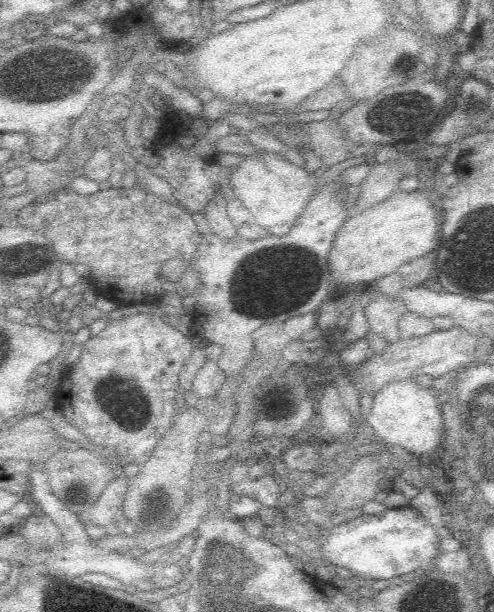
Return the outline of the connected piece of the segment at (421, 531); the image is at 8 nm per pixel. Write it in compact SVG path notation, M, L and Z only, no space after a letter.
M412 507L388 509L382 517L360 515L320 535L324 557L330 563L350 569L364 579L390 579L396 575L412 573L420 567L428 567L430 563L432 569L435 569L438 563L436 557L440 553L438 543L438 537L434 537L434 529L430 529L430 525L426 525L426 519Z

